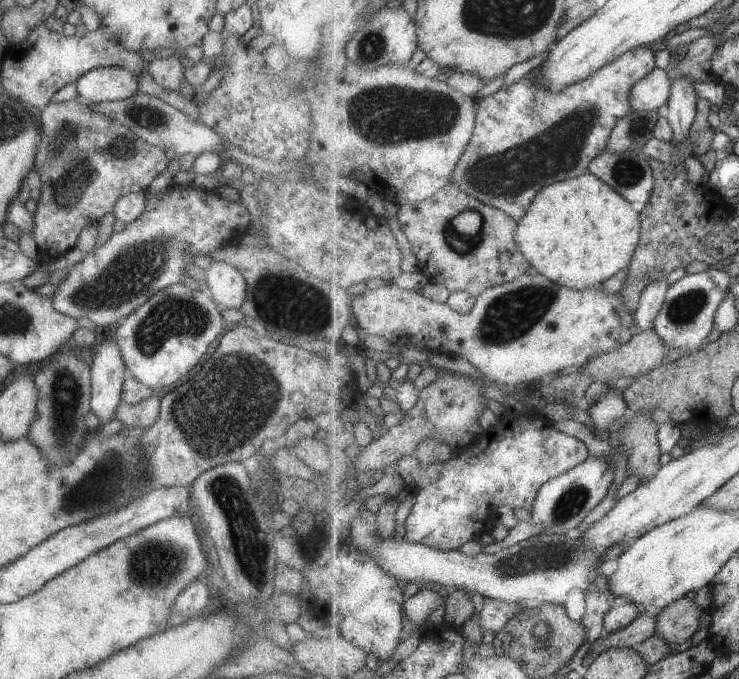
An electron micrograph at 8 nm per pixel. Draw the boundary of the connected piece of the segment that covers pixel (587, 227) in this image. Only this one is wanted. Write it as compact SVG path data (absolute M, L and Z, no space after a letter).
M587 172L581 177L560 181L541 190L529 206L528 212L518 221L515 243L525 259L538 273L571 289L604 284L608 279L627 269L642 238L642 216L633 204L616 192L595 174Z

